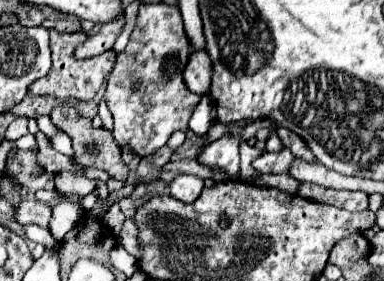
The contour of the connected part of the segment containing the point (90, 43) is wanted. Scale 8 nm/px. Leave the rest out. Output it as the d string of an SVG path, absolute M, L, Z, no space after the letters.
M119 18L115 22L103 24L99 32L95 34L87 34L87 40L81 42L81 46L77 46L77 50L73 52L75 58L93 58L97 54L103 54L105 50L111 50L117 36L121 34L125 26L125 18Z

